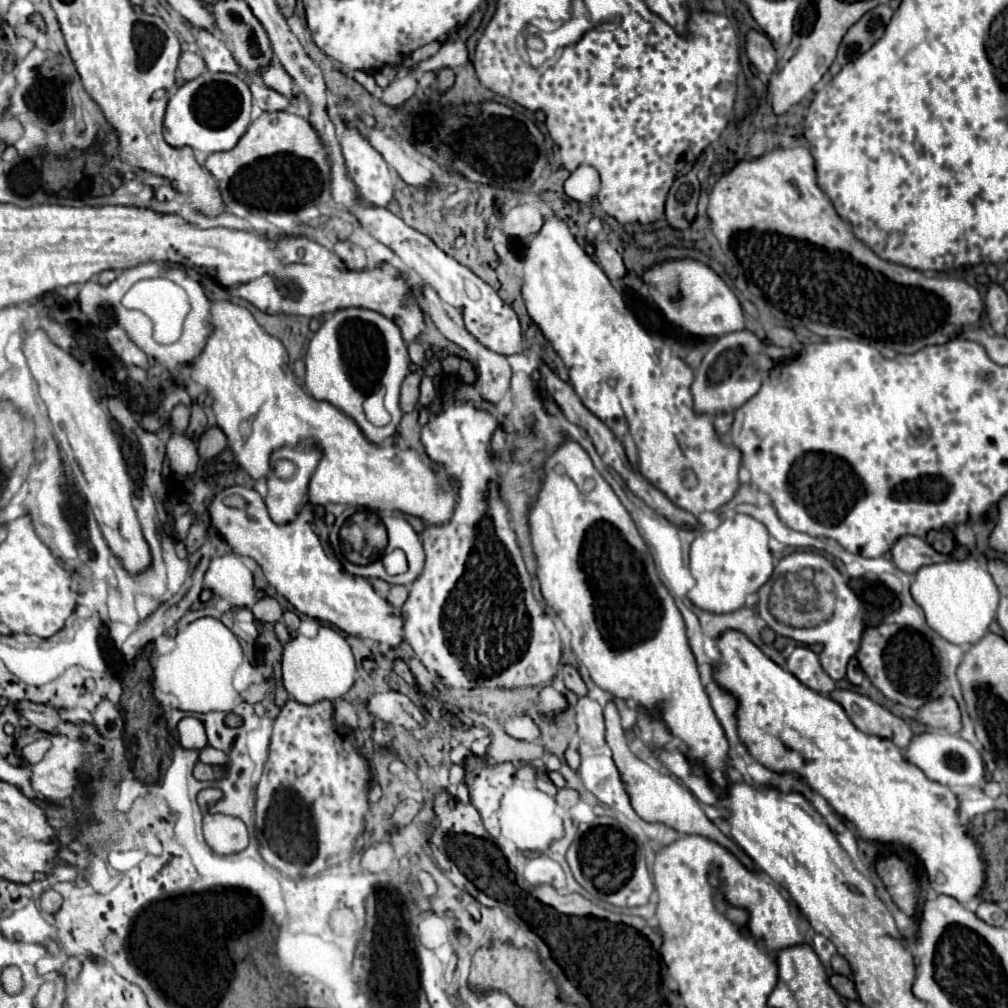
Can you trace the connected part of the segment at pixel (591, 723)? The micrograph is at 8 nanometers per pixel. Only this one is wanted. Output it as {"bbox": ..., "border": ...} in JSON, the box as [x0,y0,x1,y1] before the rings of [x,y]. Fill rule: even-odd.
{"bbox":[576,697,606,747],"border":[[[590,697],[578,699],[576,723],[578,723],[578,735],[590,747],[602,747],[606,743],[606,739],[604,739],[602,707],[598,703],[594,703]]]}

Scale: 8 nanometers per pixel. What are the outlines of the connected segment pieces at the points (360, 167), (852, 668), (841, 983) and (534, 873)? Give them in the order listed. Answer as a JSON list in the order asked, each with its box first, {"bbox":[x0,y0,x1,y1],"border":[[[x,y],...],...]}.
[{"bbox":[340,121,394,205],"border":[[[340,121],[342,125],[342,153],[346,159],[346,167],[348,167],[348,175],[352,177],[352,181],[356,183],[356,187],[360,189],[360,197],[364,197],[364,201],[372,203],[372,205],[388,205],[394,199],[394,181],[390,175],[390,169],[384,161],[384,157],[370,145],[368,137],[364,131],[360,131],[356,125],[346,125],[346,121]]]},{"bbox":[847,657,864,685],"border":[[[854,657],[852,658],[847,666],[847,678],[850,680],[850,682],[854,685],[860,685],[864,678],[863,672],[861,672],[858,666],[858,663],[855,662],[857,659]]]},{"bbox":[830,975,856,999],"border":[[[832,975],[832,977],[830,977],[830,983],[832,983],[832,987],[834,987],[844,999],[856,999],[856,991],[854,991],[850,979],[846,979],[846,977],[842,977],[842,975]]]},{"bbox":[524,855,566,889],"border":[[[546,855],[532,857],[530,863],[526,865],[524,877],[532,885],[548,883],[548,885],[552,885],[556,889],[564,889],[566,887],[566,877],[564,877],[562,867],[556,861],[552,861],[550,857],[546,857]]]}]

